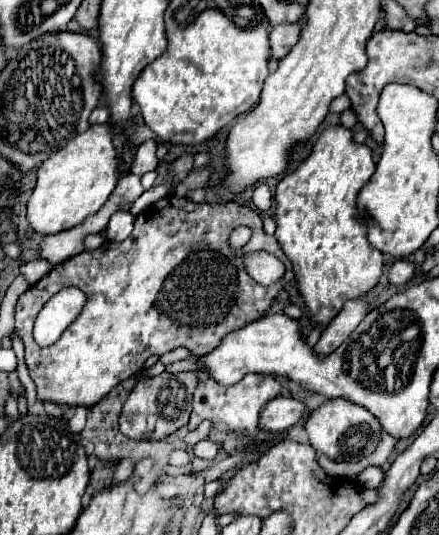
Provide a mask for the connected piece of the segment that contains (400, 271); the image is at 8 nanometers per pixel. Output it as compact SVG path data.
M397 260L389 270L389 282L393 286L405 286L413 278L413 262L411 260Z

